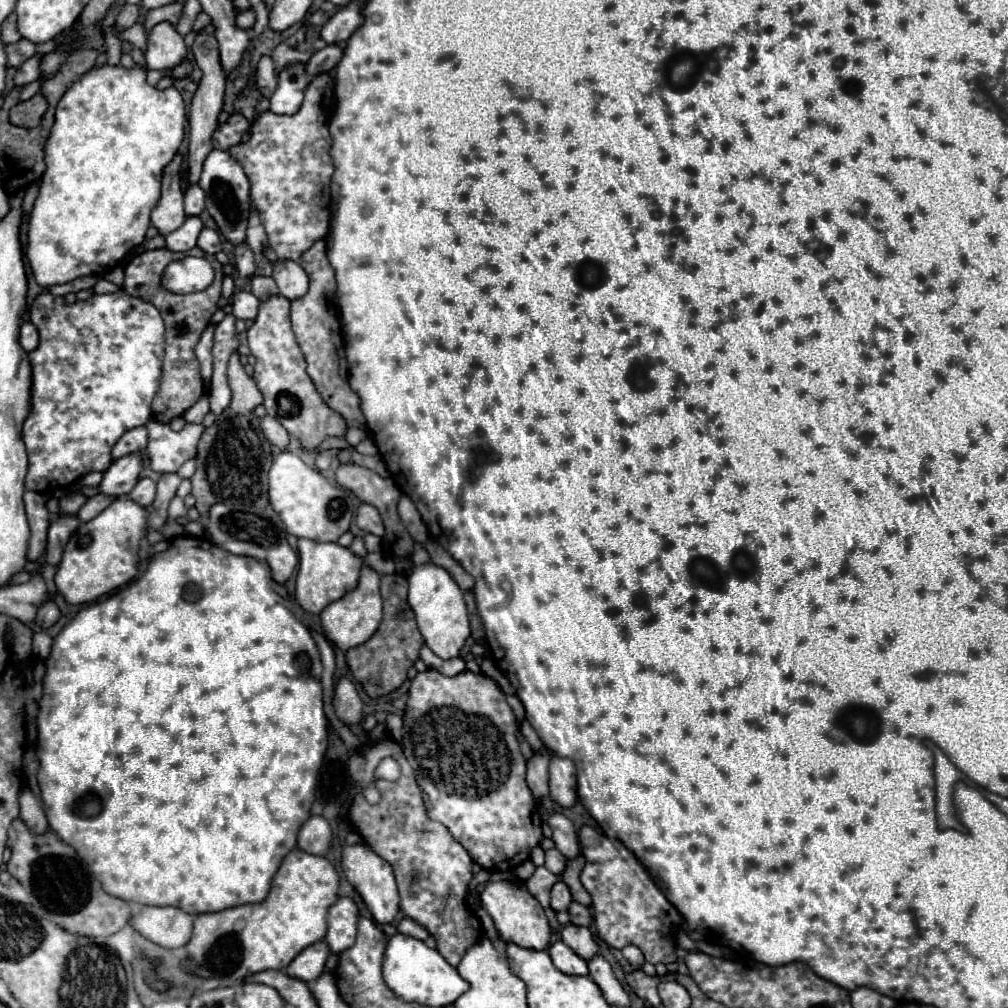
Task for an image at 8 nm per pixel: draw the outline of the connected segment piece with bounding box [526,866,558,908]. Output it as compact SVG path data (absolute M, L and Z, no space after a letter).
M538 866L536 872L526 880L526 888L538 898L544 908L550 908L550 888L556 884L556 880L558 876L552 874L546 866Z

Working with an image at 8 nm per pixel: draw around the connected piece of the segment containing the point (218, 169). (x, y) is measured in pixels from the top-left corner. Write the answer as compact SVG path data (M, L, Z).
M212 150L204 160L204 170L200 176L200 186L206 192L206 210L216 220L220 234L232 244L246 240L248 210L250 210L250 182L234 156L228 150Z

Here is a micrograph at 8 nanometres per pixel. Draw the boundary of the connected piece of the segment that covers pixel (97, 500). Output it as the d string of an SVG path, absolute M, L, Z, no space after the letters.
M96 494L96 496L88 498L88 502L86 502L86 504L80 508L80 512L78 512L80 522L92 520L92 518L98 516L102 510L106 510L114 500L116 500L116 496L106 496L106 494Z

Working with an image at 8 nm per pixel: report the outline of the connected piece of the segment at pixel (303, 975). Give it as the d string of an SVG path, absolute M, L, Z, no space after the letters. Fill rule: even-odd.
M324 940L316 942L316 944L308 946L306 950L302 950L296 956L296 960L292 960L292 964L288 966L288 974L296 976L298 980L304 980L304 982L312 984L320 978L328 956L330 956L328 944Z

